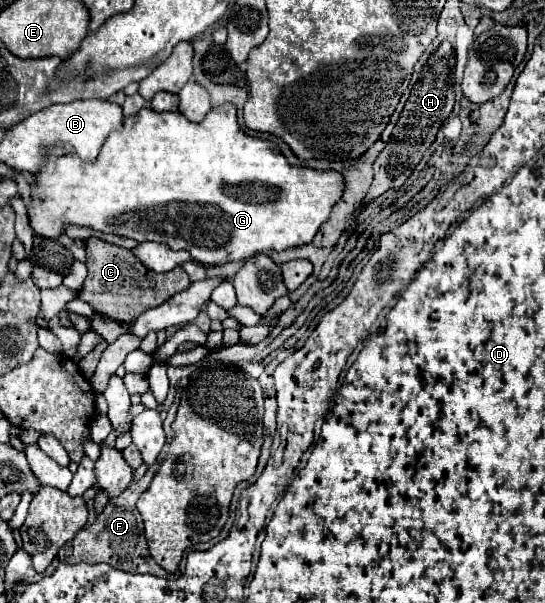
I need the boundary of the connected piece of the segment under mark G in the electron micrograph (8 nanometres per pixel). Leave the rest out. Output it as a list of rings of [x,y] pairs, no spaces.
[[[224,103],[212,109],[202,123],[192,123],[186,117],[182,117],[182,113],[178,111],[176,113],[154,113],[148,107],[144,107],[136,115],[124,117],[122,133],[110,133],[110,137],[104,141],[94,163],[84,163],[78,157],[74,157],[74,153],[52,153],[42,173],[36,173],[36,187],[32,187],[32,209],[28,211],[28,215],[30,215],[30,225],[34,233],[42,237],[58,239],[60,233],[64,231],[64,225],[86,225],[102,233],[116,233],[116,235],[130,237],[136,241],[156,241],[156,243],[166,243],[172,249],[184,249],[192,255],[194,261],[202,263],[204,267],[210,267],[210,265],[226,265],[230,261],[244,261],[244,259],[250,259],[254,253],[284,251],[290,247],[300,247],[300,245],[310,243],[314,235],[320,231],[322,223],[328,221],[332,207],[342,199],[342,193],[344,193],[342,173],[334,169],[318,171],[312,167],[294,167],[286,161],[286,157],[280,153],[276,143],[246,135],[236,121],[236,107],[232,103]]]

